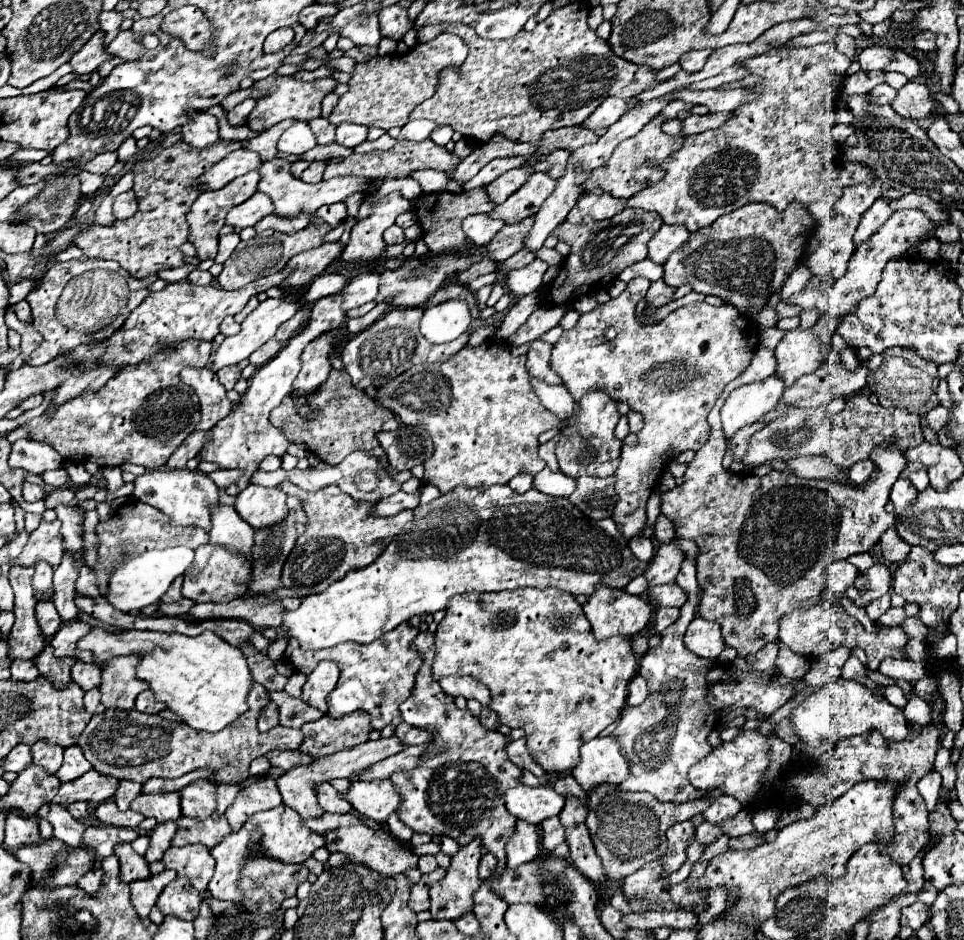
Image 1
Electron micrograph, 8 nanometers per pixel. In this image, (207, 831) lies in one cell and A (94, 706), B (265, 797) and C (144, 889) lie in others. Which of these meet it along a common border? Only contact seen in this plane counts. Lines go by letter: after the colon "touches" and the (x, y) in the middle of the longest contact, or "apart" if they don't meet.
A: apart
B: touches (228, 822)
C: apart

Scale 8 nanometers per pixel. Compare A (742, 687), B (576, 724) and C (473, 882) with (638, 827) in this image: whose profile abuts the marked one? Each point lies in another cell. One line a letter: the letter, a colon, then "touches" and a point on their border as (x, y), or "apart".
A: touches (657, 797)
B: apart
C: apart

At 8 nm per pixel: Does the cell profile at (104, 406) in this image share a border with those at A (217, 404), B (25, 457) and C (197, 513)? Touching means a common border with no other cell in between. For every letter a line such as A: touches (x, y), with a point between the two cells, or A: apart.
A: touches (192, 389)
B: touches (50, 445)
C: touches (156, 468)

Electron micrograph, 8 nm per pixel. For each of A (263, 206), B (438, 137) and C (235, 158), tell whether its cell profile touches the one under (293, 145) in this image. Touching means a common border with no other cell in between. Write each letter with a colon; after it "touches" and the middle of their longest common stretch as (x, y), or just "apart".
A: apart
B: apart
C: apart

